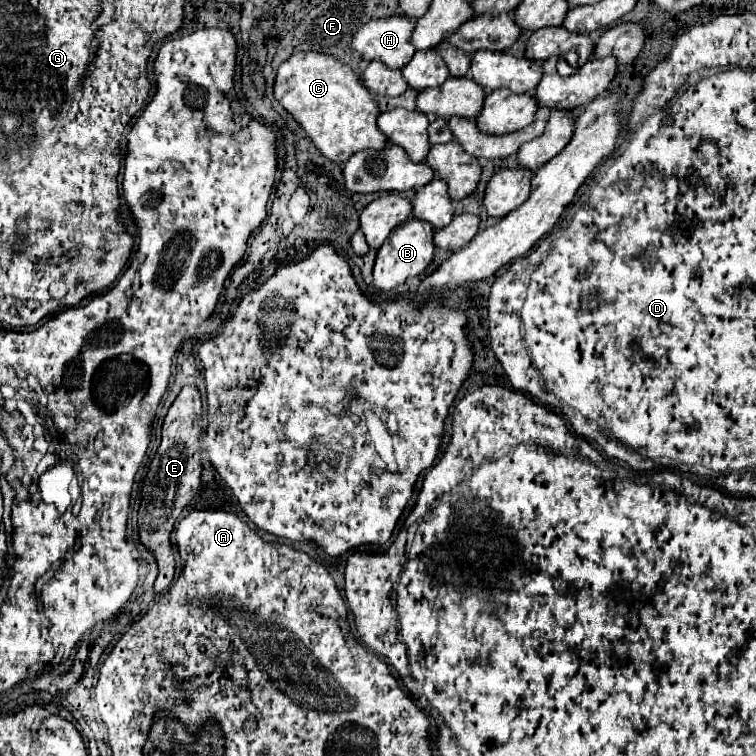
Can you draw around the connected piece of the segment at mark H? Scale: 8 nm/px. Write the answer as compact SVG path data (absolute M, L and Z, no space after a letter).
M402 15L368 21L356 33L352 49L366 61L382 61L390 69L402 69L414 55L414 45L410 45L414 25L416 21Z

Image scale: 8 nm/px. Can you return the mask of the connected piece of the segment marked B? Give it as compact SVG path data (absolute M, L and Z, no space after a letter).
M410 217L406 219L394 233L388 237L388 241L378 249L376 263L374 263L374 285L390 291L398 285L402 285L408 277L420 275L434 257L434 227L422 219Z

